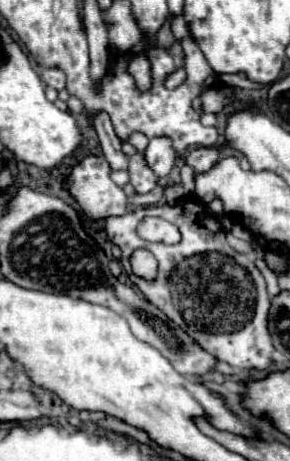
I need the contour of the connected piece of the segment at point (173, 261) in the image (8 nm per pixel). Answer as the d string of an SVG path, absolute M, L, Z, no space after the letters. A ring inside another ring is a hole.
M184 199L180 201L178 205L156 205L156 207L142 207L142 209L136 209L136 211L128 211L120 217L106 217L104 219L104 231L108 235L108 239L118 245L122 249L122 269L128 273L128 277L132 279L132 283L144 293L144 297L156 305L160 311L166 313L166 317L170 321L174 321L178 327L182 327L196 343L200 343L200 347L208 353L212 353L216 359L220 361L226 361L228 365L232 367L242 367L242 369L266 369L270 365L270 353L272 353L272 343L270 343L270 333L268 333L268 327L266 327L266 315L268 315L268 309L270 309L270 295L266 293L266 281L262 277L262 273L258 271L258 267L254 265L252 259L244 257L242 253L236 253L228 247L226 243L226 233L222 231L218 219L214 219L208 209L194 201L194 199ZM146 215L156 215L156 217L162 217L166 221L172 221L180 233L182 233L182 239L180 243L176 245L164 245L164 243L148 243L148 241L142 241L138 235L136 235L136 225L142 217ZM136 249L148 249L152 251L152 255L156 257L158 261L158 275L154 281L146 281L146 279L140 279L138 275L132 273L132 267L130 267L130 255L132 251ZM208 253L220 253L224 255L222 263L216 263L216 265L210 265L206 259L208 259Z

